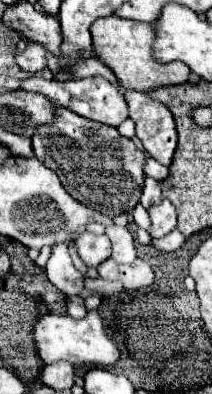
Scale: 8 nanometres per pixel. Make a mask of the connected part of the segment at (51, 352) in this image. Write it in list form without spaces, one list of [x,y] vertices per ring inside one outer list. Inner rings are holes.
[[[89,311],[83,319],[73,319],[69,315],[45,315],[35,325],[35,345],[39,351],[39,357],[43,363],[55,363],[55,361],[69,361],[73,365],[95,365],[95,367],[109,367],[119,359],[117,345],[105,335],[103,331],[103,319],[97,311]]]

